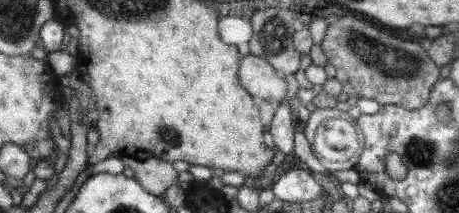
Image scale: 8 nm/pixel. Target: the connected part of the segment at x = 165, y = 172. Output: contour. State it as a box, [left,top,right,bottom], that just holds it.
[120,154,179,196]

